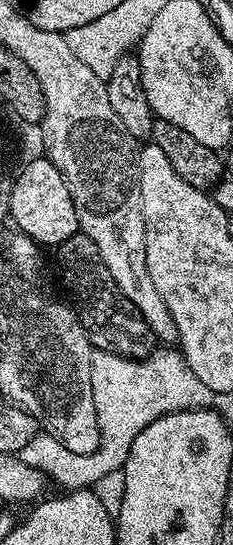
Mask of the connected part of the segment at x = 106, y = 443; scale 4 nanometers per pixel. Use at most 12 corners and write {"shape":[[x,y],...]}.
{"shape":[[181,351],[94,352],[98,448],[64,454],[39,434],[21,450],[66,490],[126,467],[144,426],[210,410],[216,394]]}

